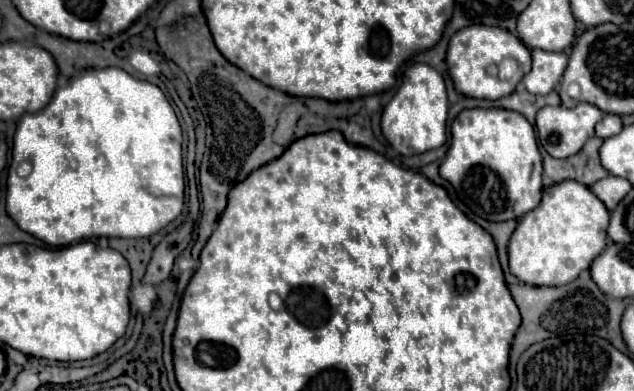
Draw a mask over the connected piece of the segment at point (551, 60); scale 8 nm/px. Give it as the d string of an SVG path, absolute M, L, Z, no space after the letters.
M532 50L532 70L524 76L524 86L532 94L548 94L562 80L568 56L564 52Z

